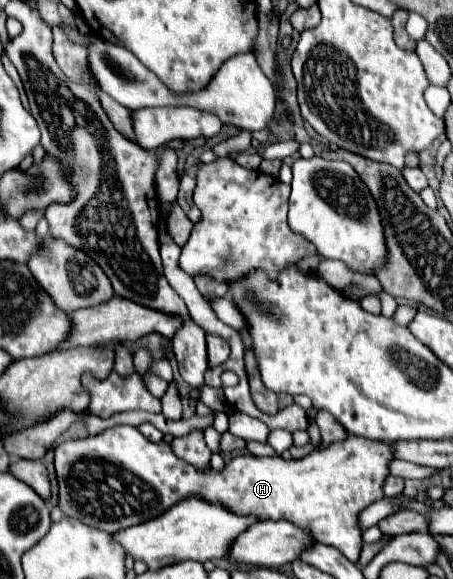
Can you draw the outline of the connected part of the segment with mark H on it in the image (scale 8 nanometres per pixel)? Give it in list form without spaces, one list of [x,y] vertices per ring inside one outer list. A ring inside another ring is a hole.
[[[112,426],[96,436],[88,436],[88,438],[82,438],[82,440],[70,440],[70,442],[64,442],[56,448],[56,458],[54,458],[54,464],[56,464],[56,474],[58,474],[58,484],[60,484],[60,510],[64,512],[64,516],[70,516],[70,518],[76,518],[88,526],[94,526],[94,528],[100,528],[100,530],[106,530],[106,532],[118,532],[118,530],[124,530],[124,528],[130,528],[130,526],[136,526],[136,524],[142,524],[150,518],[156,518],[160,516],[164,510],[172,508],[176,502],[188,498],[188,496],[196,496],[196,498],[204,498],[208,502],[222,502],[222,506],[226,506],[228,510],[234,510],[238,514],[256,514],[258,518],[262,520],[290,520],[294,522],[296,526],[302,526],[306,530],[310,530],[310,534],[322,542],[322,544],[328,544],[328,546],[336,546],[350,562],[358,562],[358,556],[360,556],[360,550],[362,550],[362,530],[358,526],[358,514],[372,502],[380,500],[384,496],[382,492],[382,486],[384,486],[384,480],[388,478],[390,474],[390,468],[388,464],[394,460],[394,452],[392,452],[392,442],[382,442],[382,440],[366,440],[366,438],[358,438],[354,434],[348,434],[346,440],[342,442],[332,442],[330,446],[326,446],[326,450],[316,450],[300,460],[284,460],[280,456],[272,456],[272,458],[258,458],[258,456],[252,456],[252,454],[242,454],[238,458],[234,458],[230,464],[224,466],[222,472],[198,472],[194,466],[186,464],[184,460],[180,460],[172,448],[166,444],[166,442],[150,442],[146,440],[138,428],[134,426]]]

